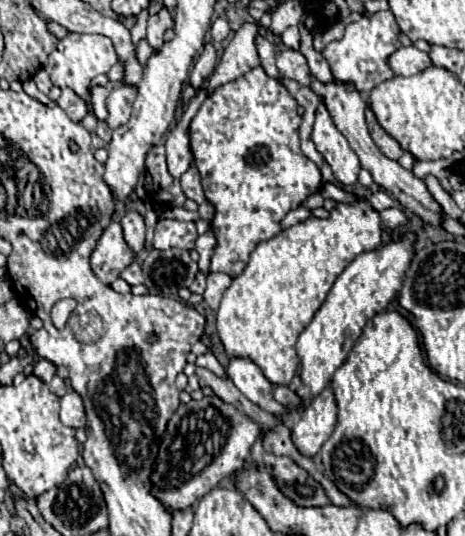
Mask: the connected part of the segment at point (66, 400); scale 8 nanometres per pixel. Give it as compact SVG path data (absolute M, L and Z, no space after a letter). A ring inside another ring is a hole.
M70 391L62 397L62 409L60 409L60 421L66 427L72 429L80 429L86 427L86 413L84 413L84 405L82 399L76 391Z

